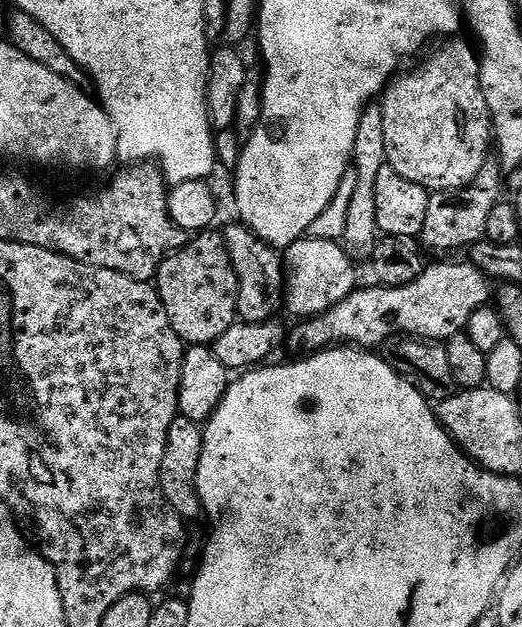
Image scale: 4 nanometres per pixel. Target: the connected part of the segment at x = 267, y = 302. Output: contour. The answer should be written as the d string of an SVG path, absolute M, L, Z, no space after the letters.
M235 222L224 232L226 249L238 279L238 314L243 324L264 324L275 319L284 304L286 274L284 260L279 249L265 244L252 229L241 222Z

